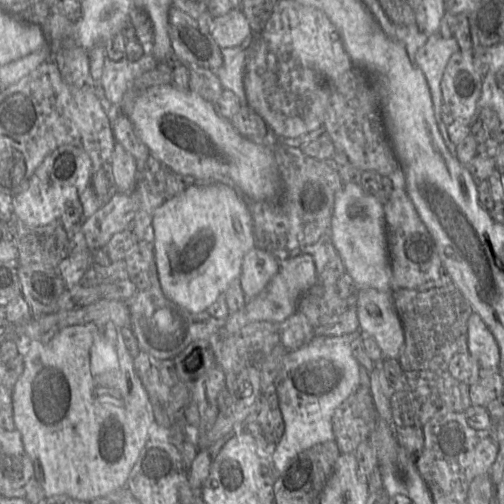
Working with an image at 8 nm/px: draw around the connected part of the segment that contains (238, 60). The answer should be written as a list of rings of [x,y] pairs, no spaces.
[[[239,46],[221,49],[223,64],[217,70],[224,89],[231,90],[239,99],[241,106],[248,106],[245,89],[244,73],[246,66],[246,51]]]

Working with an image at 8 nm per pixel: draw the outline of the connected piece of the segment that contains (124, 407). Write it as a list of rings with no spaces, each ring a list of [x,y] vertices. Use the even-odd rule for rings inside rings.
[[[90,322],[84,325],[66,327],[46,342],[31,340],[28,343],[20,343],[20,345],[23,351],[24,369],[12,389],[13,421],[15,428],[21,434],[24,450],[33,463],[34,478],[42,487],[45,497],[67,495],[73,499],[91,503],[96,499],[126,487],[129,474],[143,447],[149,440],[148,429],[155,422],[155,419],[148,393],[142,384],[141,378],[135,373],[134,359],[125,347],[120,328],[117,328],[112,322],[107,322],[105,325],[97,325]],[[105,372],[113,375],[103,376],[101,379],[98,379],[97,385],[117,390],[121,396],[120,405],[101,404],[95,397],[96,378]]]

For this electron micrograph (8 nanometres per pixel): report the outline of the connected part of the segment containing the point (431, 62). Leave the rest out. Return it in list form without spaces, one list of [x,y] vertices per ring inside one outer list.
[[[436,33],[427,40],[415,56],[415,64],[422,70],[429,85],[438,128],[447,148],[454,156],[456,156],[457,146],[450,141],[447,128],[441,119],[441,107],[443,105],[441,81],[449,58],[460,51],[461,49],[454,37],[446,39],[440,33]]]

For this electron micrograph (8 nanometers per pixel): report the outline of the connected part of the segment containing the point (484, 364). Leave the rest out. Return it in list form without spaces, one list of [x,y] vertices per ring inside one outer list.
[[[473,312],[468,319],[467,352],[478,361],[481,369],[498,369],[500,363],[498,343],[476,312]]]

